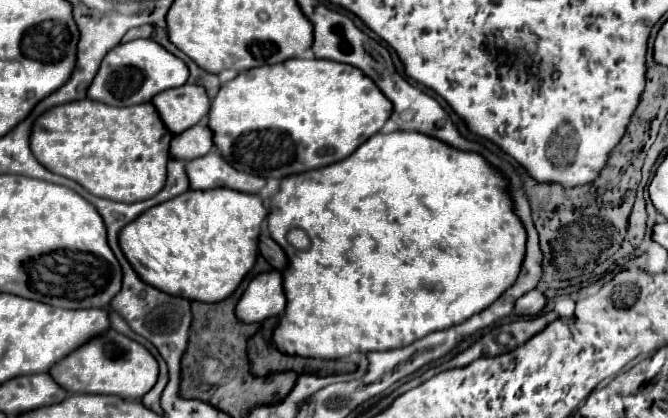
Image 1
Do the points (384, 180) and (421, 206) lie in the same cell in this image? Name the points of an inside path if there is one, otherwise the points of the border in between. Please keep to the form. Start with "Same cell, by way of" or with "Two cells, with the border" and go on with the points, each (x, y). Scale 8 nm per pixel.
Same cell, by way of (400, 200)

